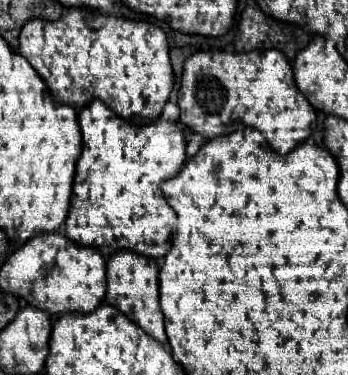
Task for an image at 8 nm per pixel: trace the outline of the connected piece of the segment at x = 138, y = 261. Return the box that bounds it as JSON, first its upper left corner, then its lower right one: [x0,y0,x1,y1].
[105,250,167,344]

